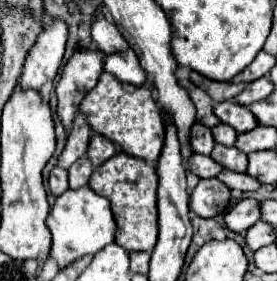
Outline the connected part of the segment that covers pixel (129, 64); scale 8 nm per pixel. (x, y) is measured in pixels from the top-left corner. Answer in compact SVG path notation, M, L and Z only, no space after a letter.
M132 50L116 52L114 56L108 56L104 70L110 72L112 76L116 76L120 82L132 84L132 86L144 86L148 80Z

